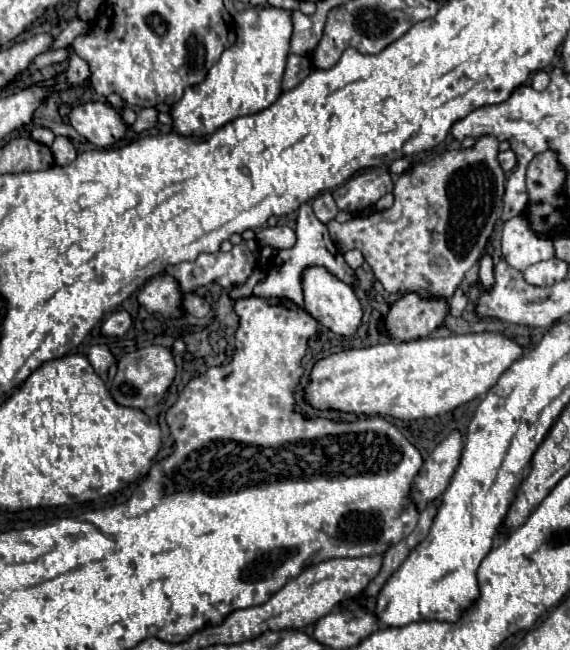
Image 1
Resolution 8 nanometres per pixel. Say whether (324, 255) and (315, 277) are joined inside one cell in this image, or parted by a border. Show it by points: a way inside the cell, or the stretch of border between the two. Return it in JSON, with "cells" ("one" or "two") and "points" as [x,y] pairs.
{"cells":"two","points":[[304,307],[304,289],[301,285],[301,275],[309,267],[324,267],[330,274],[333,274],[342,282],[354,288]]}

